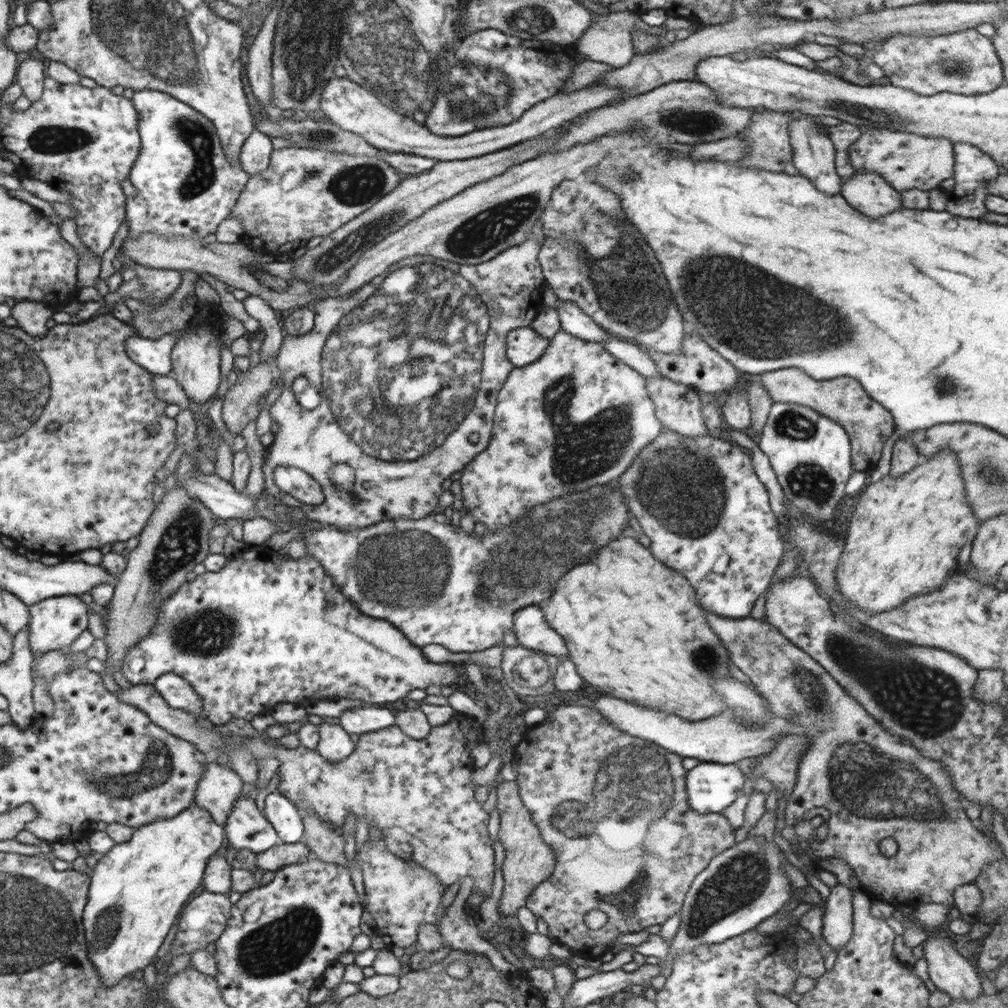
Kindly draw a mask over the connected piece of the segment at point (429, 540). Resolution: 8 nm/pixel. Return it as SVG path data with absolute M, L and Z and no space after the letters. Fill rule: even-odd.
M596 484L596 486L587 488L587 490L571 492L571 494L565 494L561 498L552 499L550 504L532 509L532 512L528 515L524 515L517 522L513 522L513 524L509 524L500 530L488 530L483 539L477 539L474 533L466 535L460 527L456 527L456 531L454 531L451 520L441 513L432 514L432 516L429 515L419 520L402 517L392 522L382 521L372 526L347 528L347 530L338 529L333 525L305 521L300 525L302 528L300 537L307 543L306 556L319 560L327 574L335 580L339 588L338 597L351 600L352 604L355 604L355 607L359 608L366 616L387 620L392 626L401 630L412 644L418 647L427 644L441 644L450 652L480 652L480 650L486 650L502 641L503 634L506 631L513 632L514 611L528 605L540 606L553 593L556 576L564 576L564 572L568 572L568 568L572 568L572 564L580 564L580 556L584 556L584 552L588 552L588 548L592 548L592 540L608 540L608 536L615 537L623 533L624 525L629 525L627 522L629 514L632 515L628 512L626 502L623 502L623 496L618 494L615 485L600 486L600 484Z

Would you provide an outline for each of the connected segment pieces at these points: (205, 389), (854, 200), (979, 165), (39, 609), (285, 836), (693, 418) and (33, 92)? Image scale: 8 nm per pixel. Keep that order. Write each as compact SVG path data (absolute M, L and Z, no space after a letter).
M202 309L192 324L180 331L171 352L172 376L182 386L187 397L198 404L212 400L220 384L220 340L212 323L213 314L208 309Z
M855 170L851 177L842 179L841 195L852 208L856 208L858 212L862 212L866 216L878 218L878 216L884 216L884 214L902 207L900 193L877 172Z
M957 142L953 145L953 149L955 152L953 172L955 186L952 192L946 194L945 211L958 216L983 220L989 211L985 205L986 197L989 195L988 185L999 175L998 165L992 160L991 155L984 154L979 148L967 142Z
M68 594L41 600L29 607L29 613L29 643L35 654L68 648L87 629L88 606L76 595Z
M277 791L272 792L265 799L265 817L275 828L280 843L298 843L304 834L301 812Z
M662 376L646 378L645 385L664 427L687 437L708 436L695 388Z
M38 53L28 54L20 62L16 73L17 83L23 88L23 94L35 103L41 96L47 76L44 71L44 58Z

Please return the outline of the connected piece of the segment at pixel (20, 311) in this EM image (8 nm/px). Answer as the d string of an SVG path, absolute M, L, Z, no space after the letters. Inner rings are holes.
M17 302L11 309L11 316L17 320L17 326L28 332L28 335L45 338L50 331L46 322L55 312L53 306L46 306L40 302Z

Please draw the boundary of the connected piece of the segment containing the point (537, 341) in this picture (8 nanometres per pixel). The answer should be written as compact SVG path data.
M530 327L515 328L505 338L506 356L514 367L524 367L536 362L550 344L550 338L542 338Z

